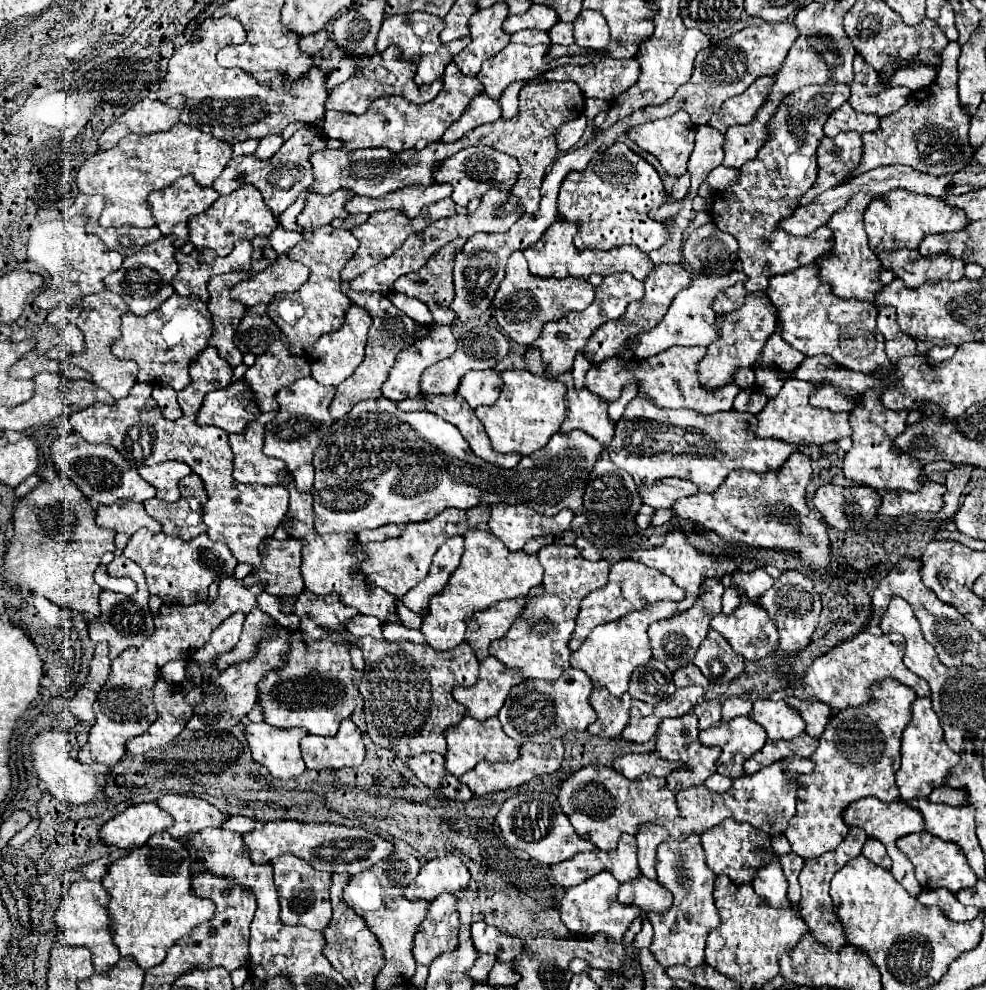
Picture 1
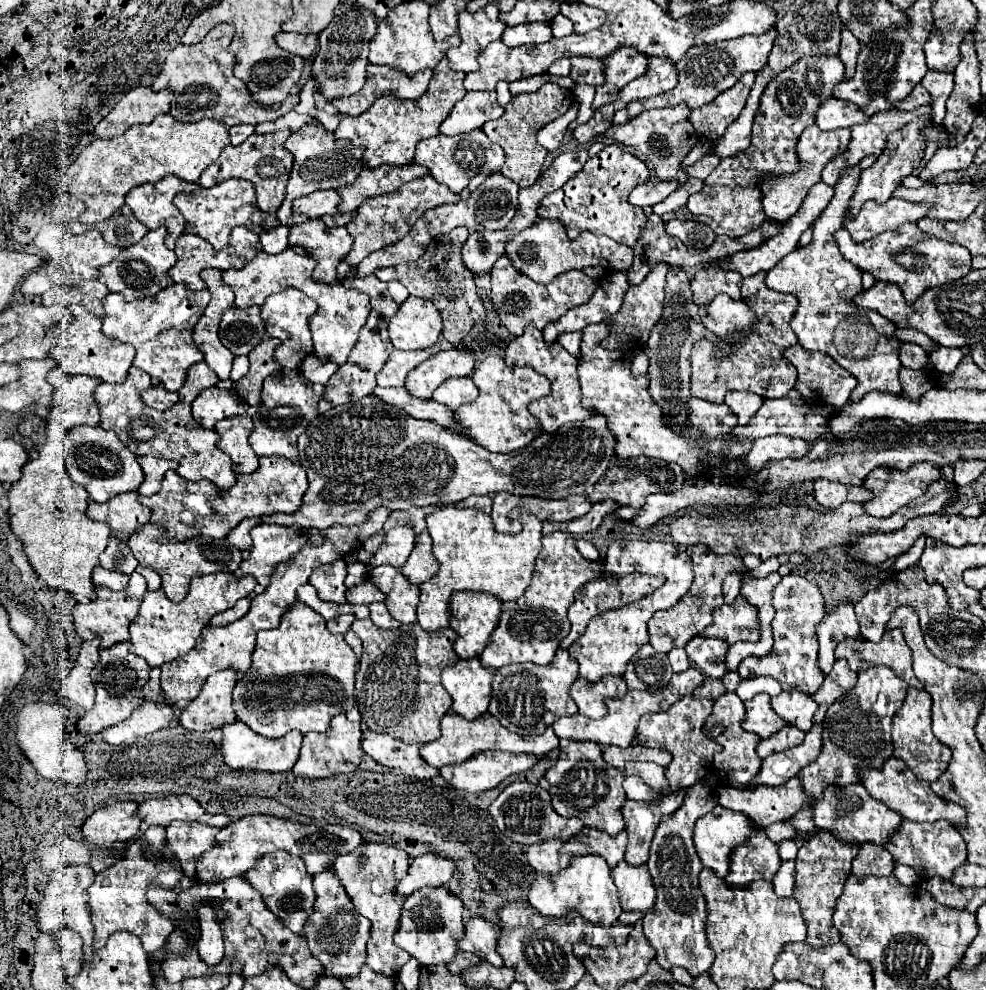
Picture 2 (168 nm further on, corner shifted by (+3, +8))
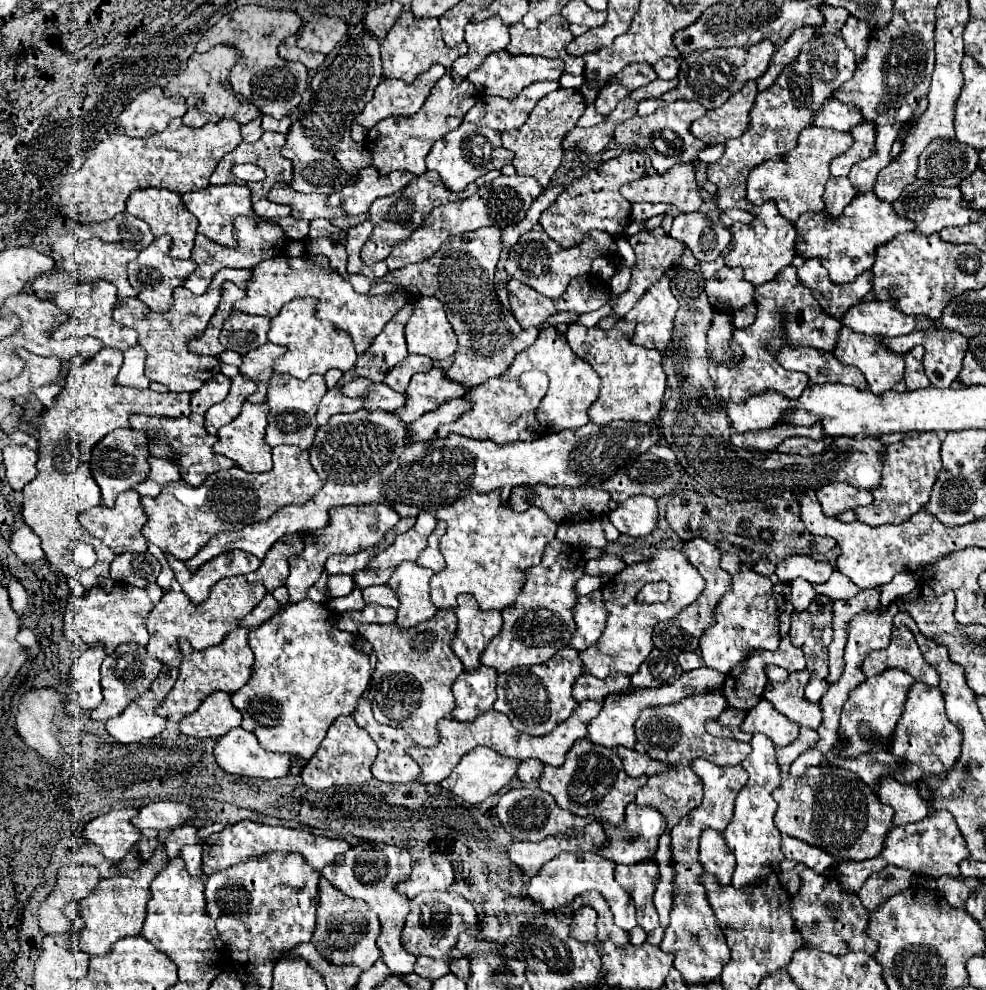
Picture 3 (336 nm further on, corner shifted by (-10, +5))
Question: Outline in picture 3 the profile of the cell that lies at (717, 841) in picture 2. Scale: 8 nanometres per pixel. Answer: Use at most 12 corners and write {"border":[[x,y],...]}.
{"border":[[724,835],[700,837],[700,863],[720,885],[730,885],[734,859]]}

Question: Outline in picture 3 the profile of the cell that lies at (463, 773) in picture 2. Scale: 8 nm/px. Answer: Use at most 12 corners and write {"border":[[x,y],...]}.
{"border":[[468,751],[440,783],[470,805],[498,793],[516,759]]}

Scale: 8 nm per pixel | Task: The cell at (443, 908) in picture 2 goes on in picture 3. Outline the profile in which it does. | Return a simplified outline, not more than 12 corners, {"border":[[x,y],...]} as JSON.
{"border":[[448,891],[410,899],[402,947],[448,959],[478,923],[470,901]]}

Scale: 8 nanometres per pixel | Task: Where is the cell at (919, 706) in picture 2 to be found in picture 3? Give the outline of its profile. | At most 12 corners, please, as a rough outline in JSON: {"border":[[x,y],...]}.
{"border":[[916,681],[888,749],[912,785],[960,757],[940,689]]}

